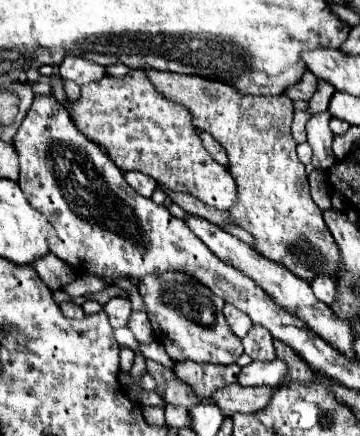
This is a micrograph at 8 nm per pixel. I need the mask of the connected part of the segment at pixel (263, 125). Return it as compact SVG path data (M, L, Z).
M149 68L145 74L163 96L189 108L197 130L209 132L227 150L227 168L237 180L239 192L239 202L229 214L241 228L255 236L259 254L283 264L305 282L311 282L317 274L327 274L335 280L339 248L325 228L321 210L311 200L305 166L295 152L297 144L291 136L293 102L283 94L241 94L231 84L195 74L173 74Z

